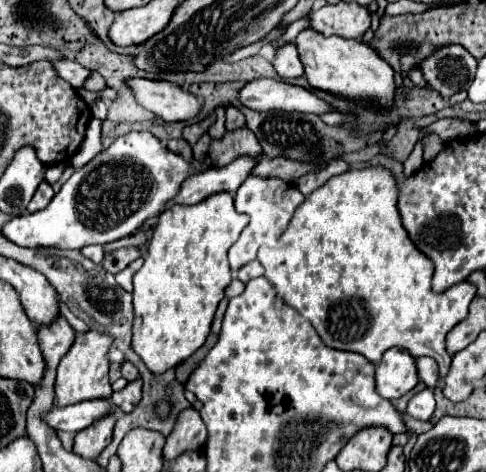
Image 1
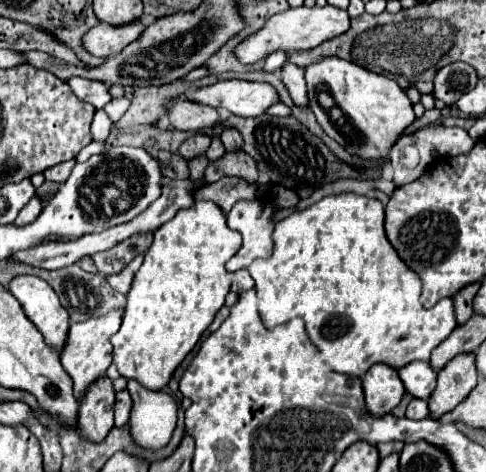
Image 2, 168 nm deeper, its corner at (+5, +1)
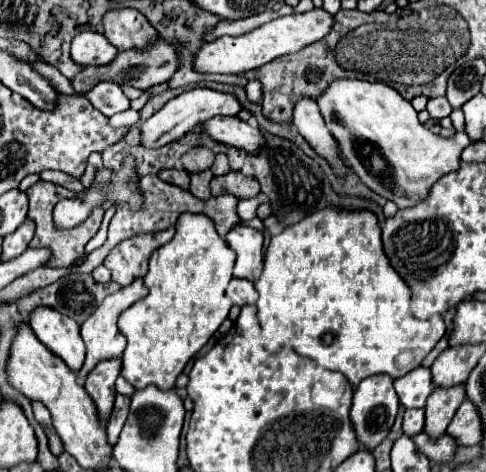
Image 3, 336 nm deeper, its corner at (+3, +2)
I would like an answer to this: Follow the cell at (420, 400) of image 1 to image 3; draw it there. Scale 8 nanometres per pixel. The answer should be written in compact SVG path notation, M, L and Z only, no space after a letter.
M407 409L403 417L403 433L413 437L413 433L421 433L425 423L425 413L423 409Z

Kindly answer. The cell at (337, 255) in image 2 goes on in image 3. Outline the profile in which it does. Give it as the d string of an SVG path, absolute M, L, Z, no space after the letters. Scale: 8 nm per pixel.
M323 209L317 213L311 213L309 217L305 217L303 221L299 221L293 227L287 227L285 231L281 231L279 235L275 235L269 243L267 255L265 255L265 267L261 277L255 281L255 289L259 293L259 301L257 301L257 317L263 329L263 345L269 353L279 353L279 349L283 349L283 345L289 345L295 353L299 353L301 357L309 357L315 363L319 363L321 367L329 369L329 371L339 371L343 373L349 383L353 385L353 389L371 375L389 375L393 379L399 379L401 375L413 371L415 367L421 365L421 361L425 359L425 355L439 343L439 339L445 333L445 323L439 315L427 319L427 321L419 321L411 315L409 311L409 303L411 303L411 291L405 285L405 281L401 281L401 277L395 273L395 269L389 265L389 259L383 253L383 245L381 245L381 229L377 225L377 217L369 211L337 211L337 209Z

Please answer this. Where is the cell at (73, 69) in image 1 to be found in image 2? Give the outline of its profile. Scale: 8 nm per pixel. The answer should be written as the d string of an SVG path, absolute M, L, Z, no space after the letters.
M75 76L75 78L69 78L67 84L69 84L69 88L75 92L77 98L81 98L83 102L93 104L97 110L103 108L103 106L111 100L111 96L109 96L109 92L107 92L109 86L103 84L103 82L85 80L85 78Z

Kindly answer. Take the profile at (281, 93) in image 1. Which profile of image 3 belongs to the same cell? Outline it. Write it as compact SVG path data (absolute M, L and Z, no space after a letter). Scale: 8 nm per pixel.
M199 87L191 89L191 91L181 93L179 97L171 99L161 111L157 111L153 117L149 117L139 127L139 131L141 131L141 145L147 147L147 149L159 149L163 145L169 145L169 143L181 139L183 135L193 131L203 121L209 121L211 117L217 117L217 115L237 115L239 111L241 111L241 105L229 93L219 93L219 91L211 91L211 89L199 89Z

